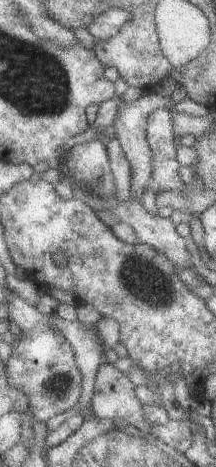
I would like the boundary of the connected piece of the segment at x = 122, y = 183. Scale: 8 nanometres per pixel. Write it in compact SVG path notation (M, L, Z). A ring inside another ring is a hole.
M114 138L109 145L111 166L117 179L118 197L122 202L131 199L134 191L134 167L124 151L122 143Z

